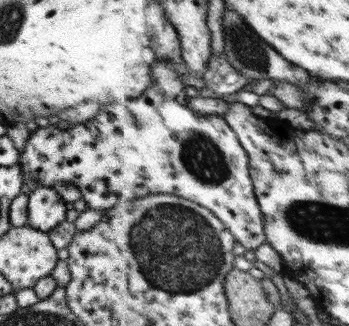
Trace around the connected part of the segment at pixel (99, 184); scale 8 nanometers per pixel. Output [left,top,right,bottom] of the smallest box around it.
[20,60,267,250]

